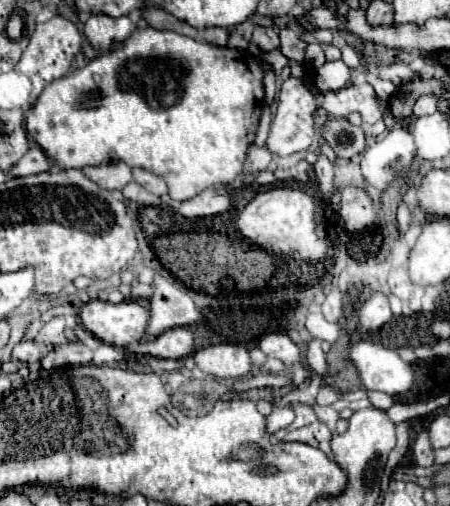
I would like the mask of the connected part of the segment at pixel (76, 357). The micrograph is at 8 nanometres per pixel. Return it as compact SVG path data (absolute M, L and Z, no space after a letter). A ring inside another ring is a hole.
M69 342L63 346L55 346L51 348L51 352L47 352L47 356L43 358L41 366L45 370L49 368L59 368L65 364L91 364L93 360L93 350L89 346L85 346L83 342Z

